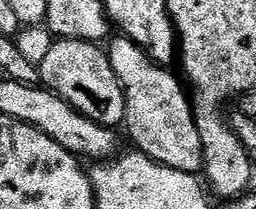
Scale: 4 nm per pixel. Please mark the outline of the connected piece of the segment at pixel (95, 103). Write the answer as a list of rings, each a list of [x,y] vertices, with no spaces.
[[[56,40],[49,47],[49,55],[39,65],[39,79],[46,88],[52,89],[65,99],[81,115],[102,125],[119,127],[124,124],[127,104],[121,83],[109,63],[106,52],[90,41]]]

